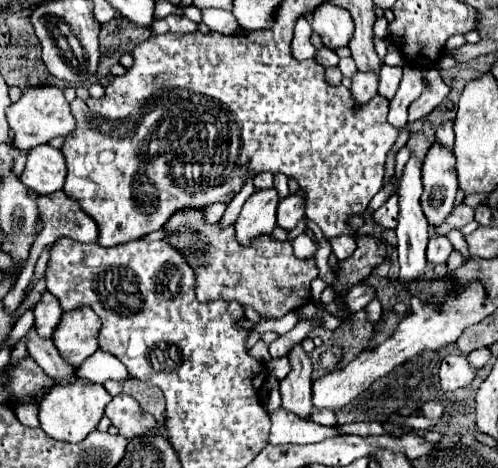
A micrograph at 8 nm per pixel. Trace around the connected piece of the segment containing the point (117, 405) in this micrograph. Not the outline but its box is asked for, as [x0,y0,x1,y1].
[105,394,153,438]

